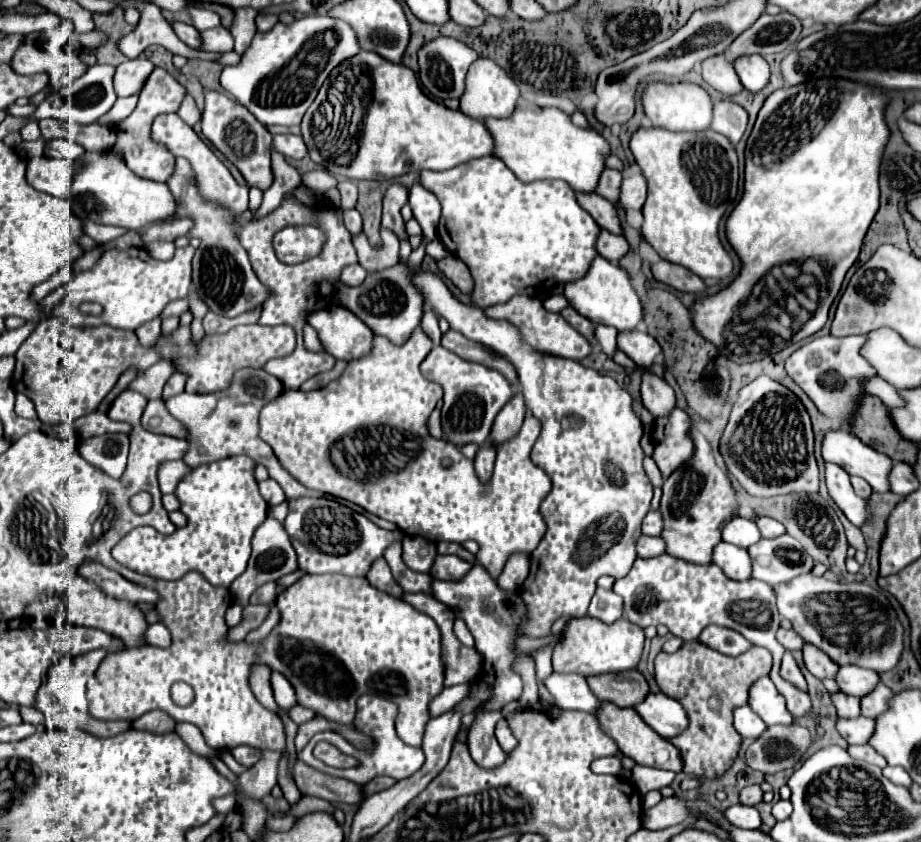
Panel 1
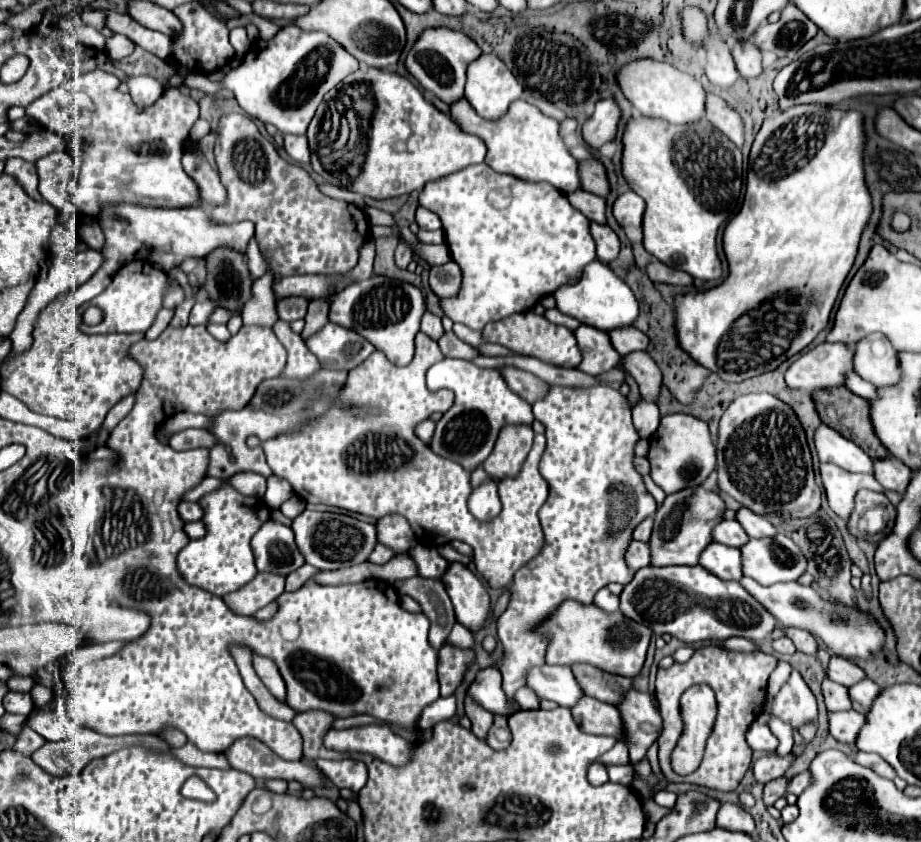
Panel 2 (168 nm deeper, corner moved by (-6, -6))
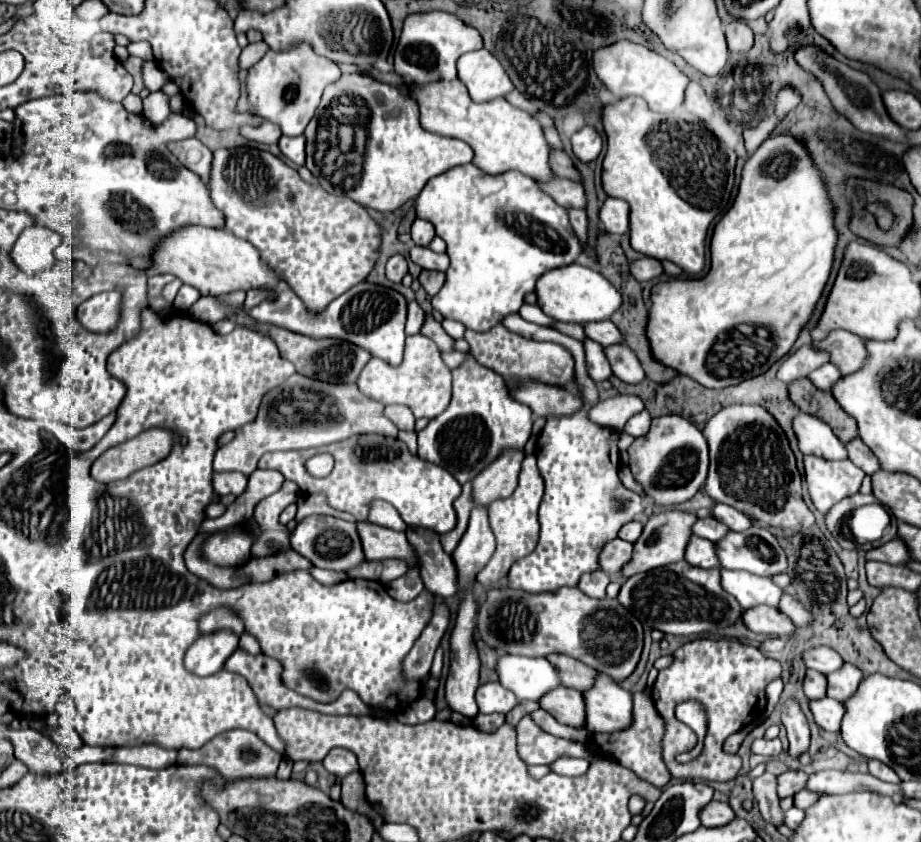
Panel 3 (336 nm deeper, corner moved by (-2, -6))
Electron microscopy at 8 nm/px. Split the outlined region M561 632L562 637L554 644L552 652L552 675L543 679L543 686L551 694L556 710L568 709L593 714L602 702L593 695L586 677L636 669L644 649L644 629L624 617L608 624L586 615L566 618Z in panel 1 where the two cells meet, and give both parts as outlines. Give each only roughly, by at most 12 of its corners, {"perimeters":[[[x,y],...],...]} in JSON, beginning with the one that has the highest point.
{"perimeters":[[[566,618],[555,672],[587,677],[633,670],[644,629]],[[552,671],[543,679],[556,710],[593,714],[602,705],[586,677]]]}

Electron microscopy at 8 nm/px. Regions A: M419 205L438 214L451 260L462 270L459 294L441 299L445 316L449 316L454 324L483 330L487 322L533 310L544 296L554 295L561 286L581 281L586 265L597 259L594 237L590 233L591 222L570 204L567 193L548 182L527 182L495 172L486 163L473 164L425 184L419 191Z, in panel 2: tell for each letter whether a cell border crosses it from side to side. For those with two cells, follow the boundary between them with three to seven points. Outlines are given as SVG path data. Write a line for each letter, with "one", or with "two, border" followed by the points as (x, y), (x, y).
A: one

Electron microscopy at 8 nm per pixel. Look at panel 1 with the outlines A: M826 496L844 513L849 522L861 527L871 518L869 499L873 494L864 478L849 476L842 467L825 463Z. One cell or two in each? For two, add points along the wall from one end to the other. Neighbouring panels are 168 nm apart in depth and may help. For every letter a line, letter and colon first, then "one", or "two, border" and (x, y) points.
A: two, border (851, 477), (850, 482), (854, 492), (868, 499)

